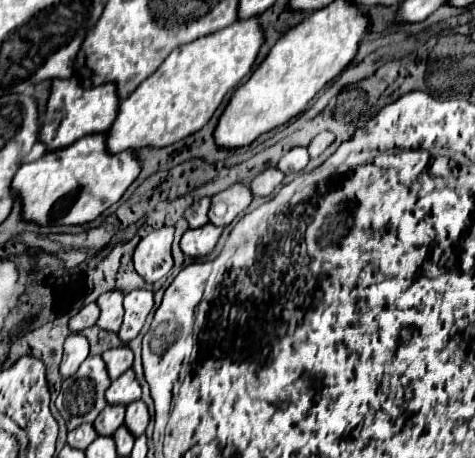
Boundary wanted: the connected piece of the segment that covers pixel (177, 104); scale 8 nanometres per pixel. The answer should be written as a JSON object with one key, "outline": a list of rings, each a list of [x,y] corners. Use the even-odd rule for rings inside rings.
{"outline":[[[261,16],[235,20],[219,32],[175,48],[161,68],[119,104],[119,116],[107,136],[109,152],[115,154],[127,148],[141,150],[145,146],[161,148],[201,130],[223,102],[223,96],[251,72],[251,66],[265,44],[265,32],[259,18]]]}

